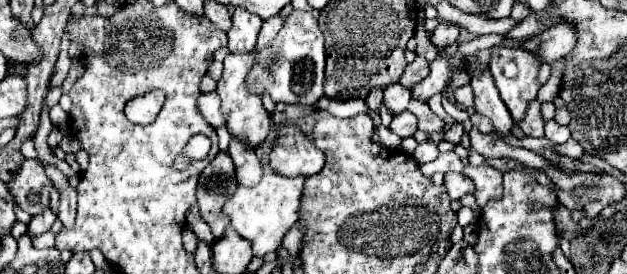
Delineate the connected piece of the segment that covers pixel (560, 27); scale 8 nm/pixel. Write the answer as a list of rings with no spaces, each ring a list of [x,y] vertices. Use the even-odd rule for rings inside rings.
[[[566,20],[556,22],[552,28],[544,30],[540,36],[534,36],[522,44],[526,50],[538,50],[542,62],[554,62],[556,58],[562,58],[572,52],[576,46],[576,28],[568,24]]]

